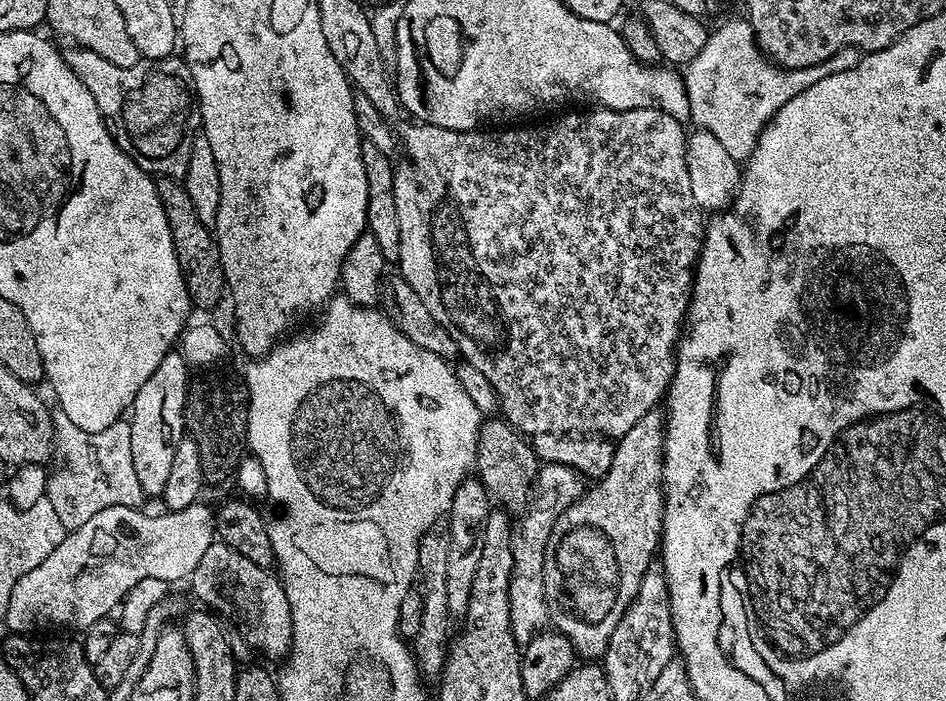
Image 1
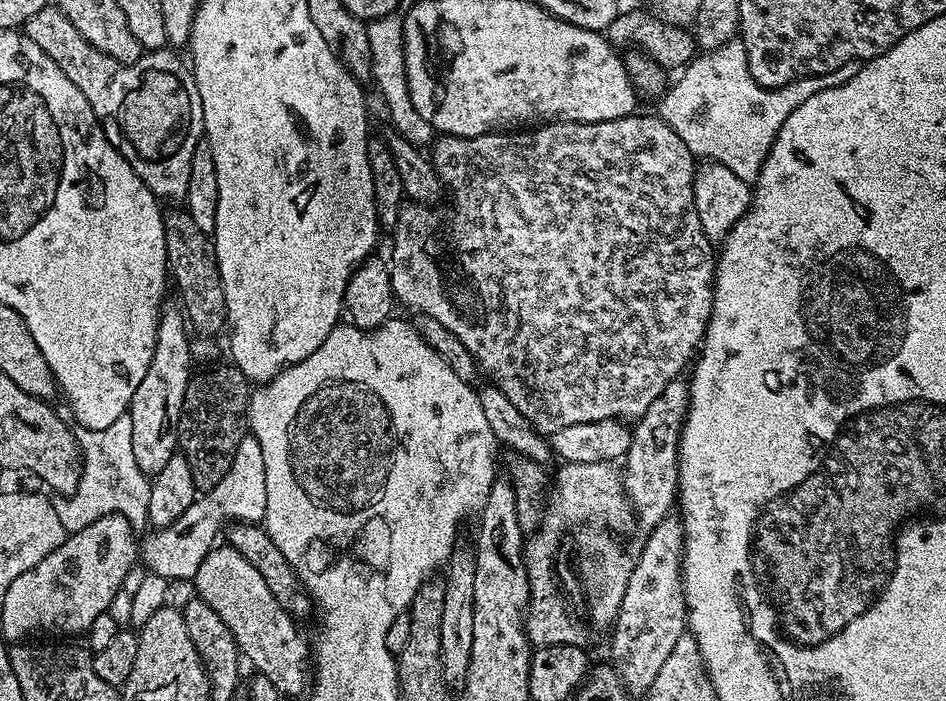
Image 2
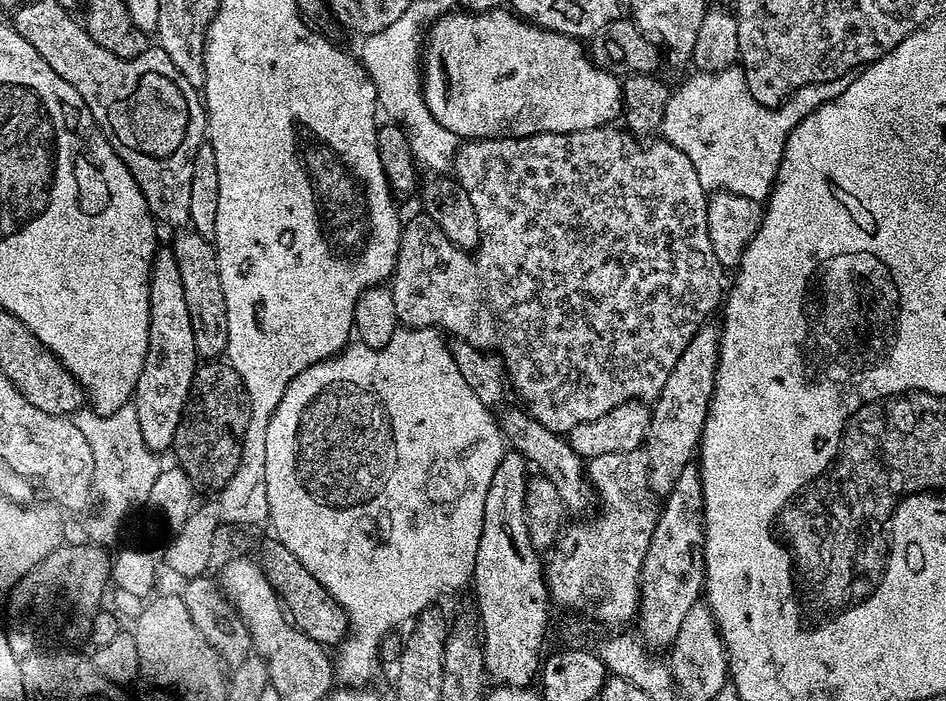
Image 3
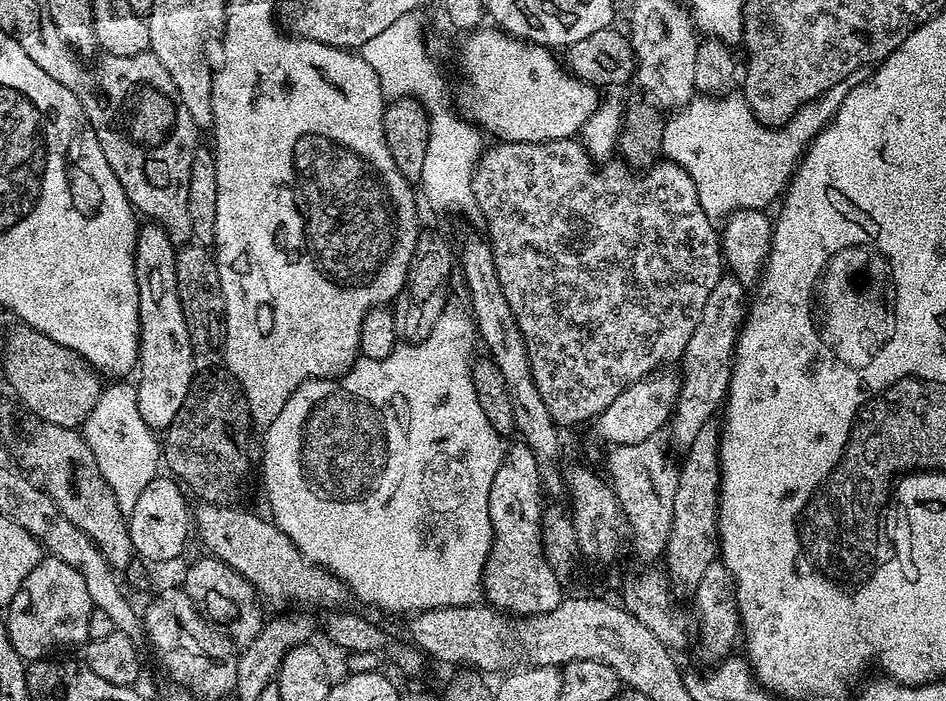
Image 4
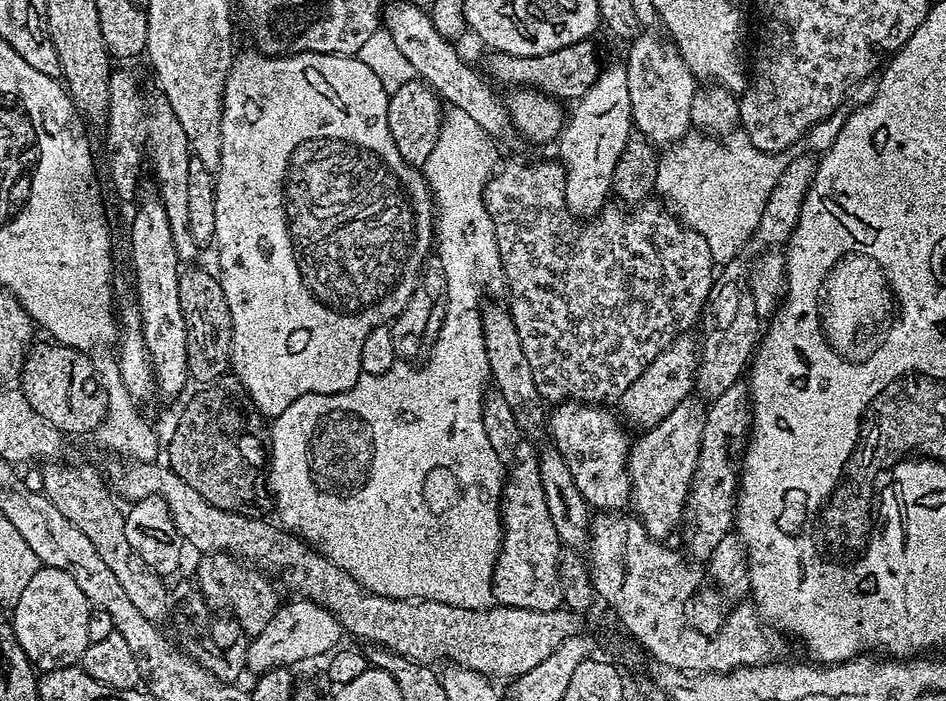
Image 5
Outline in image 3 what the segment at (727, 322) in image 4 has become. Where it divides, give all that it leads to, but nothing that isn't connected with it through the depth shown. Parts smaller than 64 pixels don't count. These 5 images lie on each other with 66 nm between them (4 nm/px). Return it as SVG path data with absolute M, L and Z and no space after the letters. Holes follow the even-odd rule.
M706 322L694 334L694 338L690 338L686 350L682 350L682 358L678 358L674 370L670 370L666 386L662 386L659 396L651 405L648 432L644 436L642 448L648 461L652 491L657 494L667 494L678 478L680 469L693 463L712 401L719 357L719 327Z

